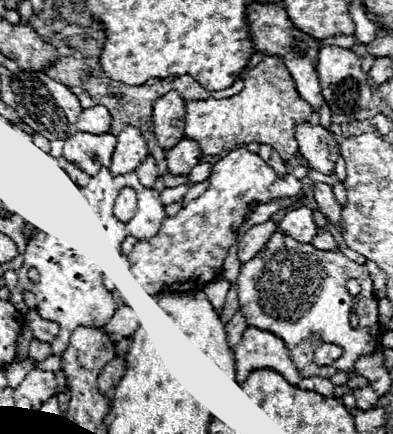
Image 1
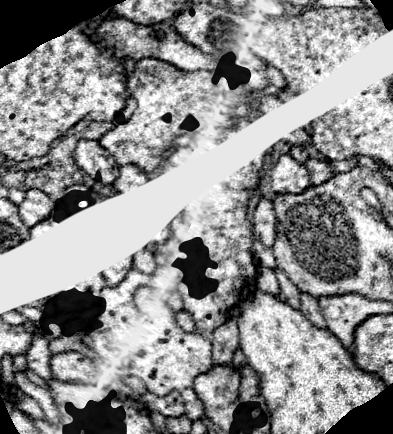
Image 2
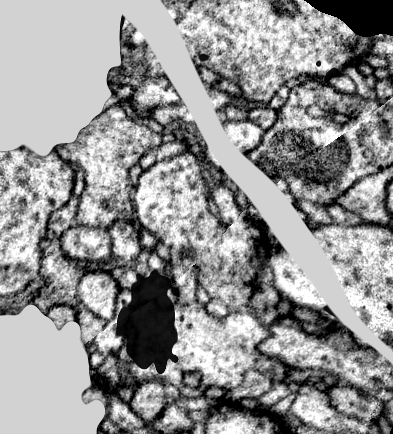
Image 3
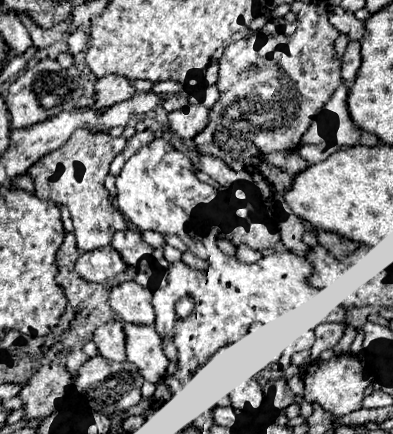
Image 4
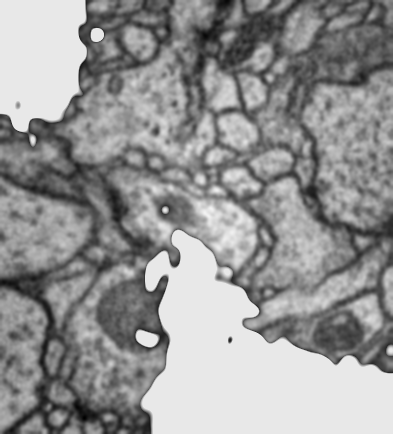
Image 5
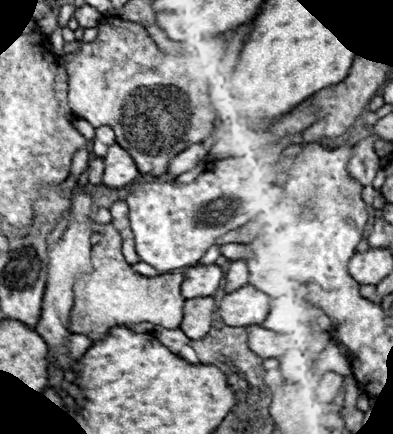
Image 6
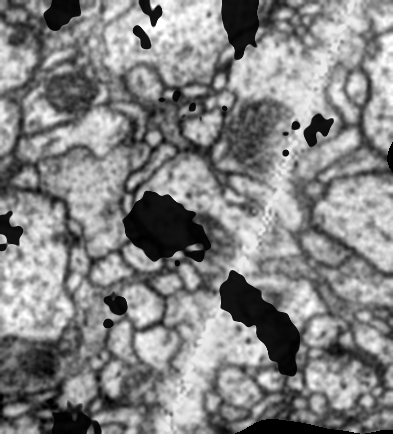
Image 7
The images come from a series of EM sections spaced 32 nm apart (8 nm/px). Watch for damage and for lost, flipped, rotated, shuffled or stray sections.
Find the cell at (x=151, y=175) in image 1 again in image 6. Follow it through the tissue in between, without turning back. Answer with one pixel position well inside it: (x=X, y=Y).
(x=236, y=276)

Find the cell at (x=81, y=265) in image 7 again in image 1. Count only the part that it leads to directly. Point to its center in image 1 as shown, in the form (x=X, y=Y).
(x=188, y=89)

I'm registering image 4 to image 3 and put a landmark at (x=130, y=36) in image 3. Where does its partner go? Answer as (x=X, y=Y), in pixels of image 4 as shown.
(x=66, y=46)

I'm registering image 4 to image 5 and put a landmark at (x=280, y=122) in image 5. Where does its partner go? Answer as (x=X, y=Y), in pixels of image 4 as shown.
(x=86, y=303)

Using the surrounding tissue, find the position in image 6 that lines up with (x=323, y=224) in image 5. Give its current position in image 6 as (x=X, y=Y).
(x=119, y=322)

